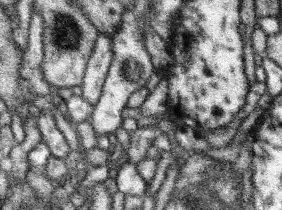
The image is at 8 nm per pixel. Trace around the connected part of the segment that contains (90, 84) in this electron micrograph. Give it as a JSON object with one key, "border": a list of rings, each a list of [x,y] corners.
{"border":[[[99,33],[93,55],[90,57],[81,93],[94,105],[103,93],[103,84],[113,63],[113,38],[108,33]]]}

